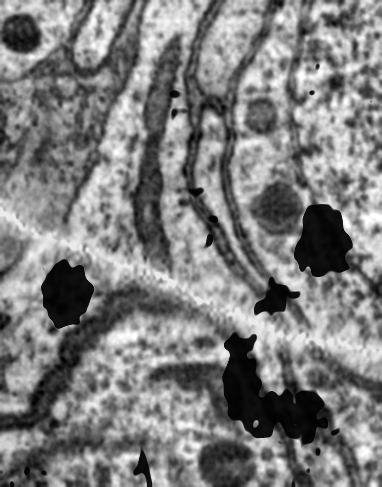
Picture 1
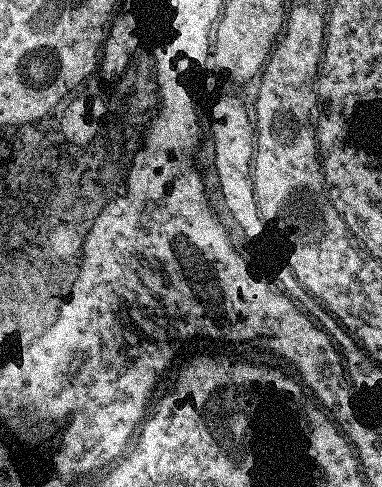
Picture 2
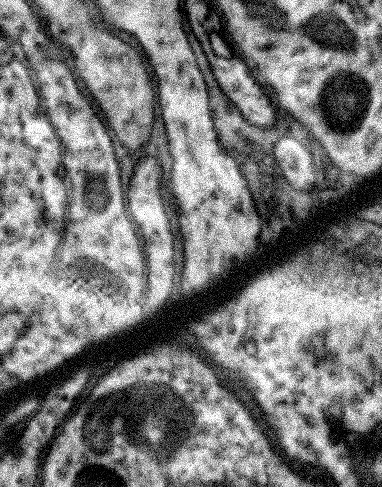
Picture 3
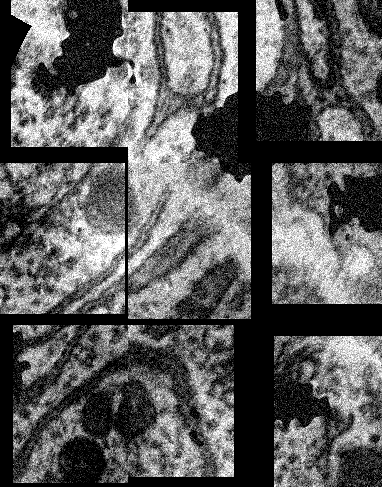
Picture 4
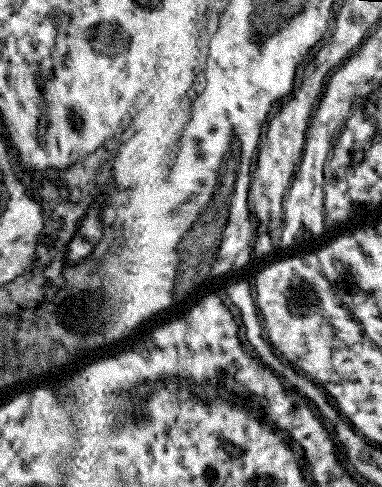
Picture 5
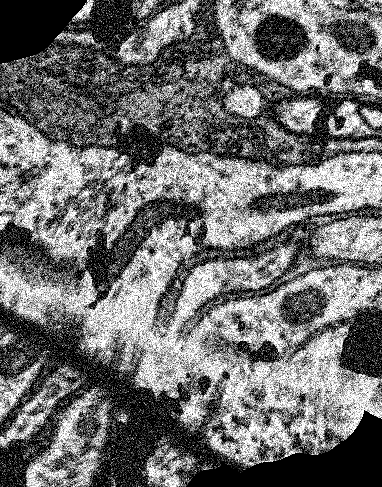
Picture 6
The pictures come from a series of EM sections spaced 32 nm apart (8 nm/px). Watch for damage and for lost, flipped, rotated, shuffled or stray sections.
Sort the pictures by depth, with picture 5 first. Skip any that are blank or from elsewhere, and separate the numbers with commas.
5, 1, 6, 3, 2, 4

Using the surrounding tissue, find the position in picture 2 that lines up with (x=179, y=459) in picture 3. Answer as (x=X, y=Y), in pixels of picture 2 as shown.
(x=220, y=455)

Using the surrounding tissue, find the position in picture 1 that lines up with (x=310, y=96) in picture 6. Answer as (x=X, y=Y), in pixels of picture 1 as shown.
(x=79, y=31)

